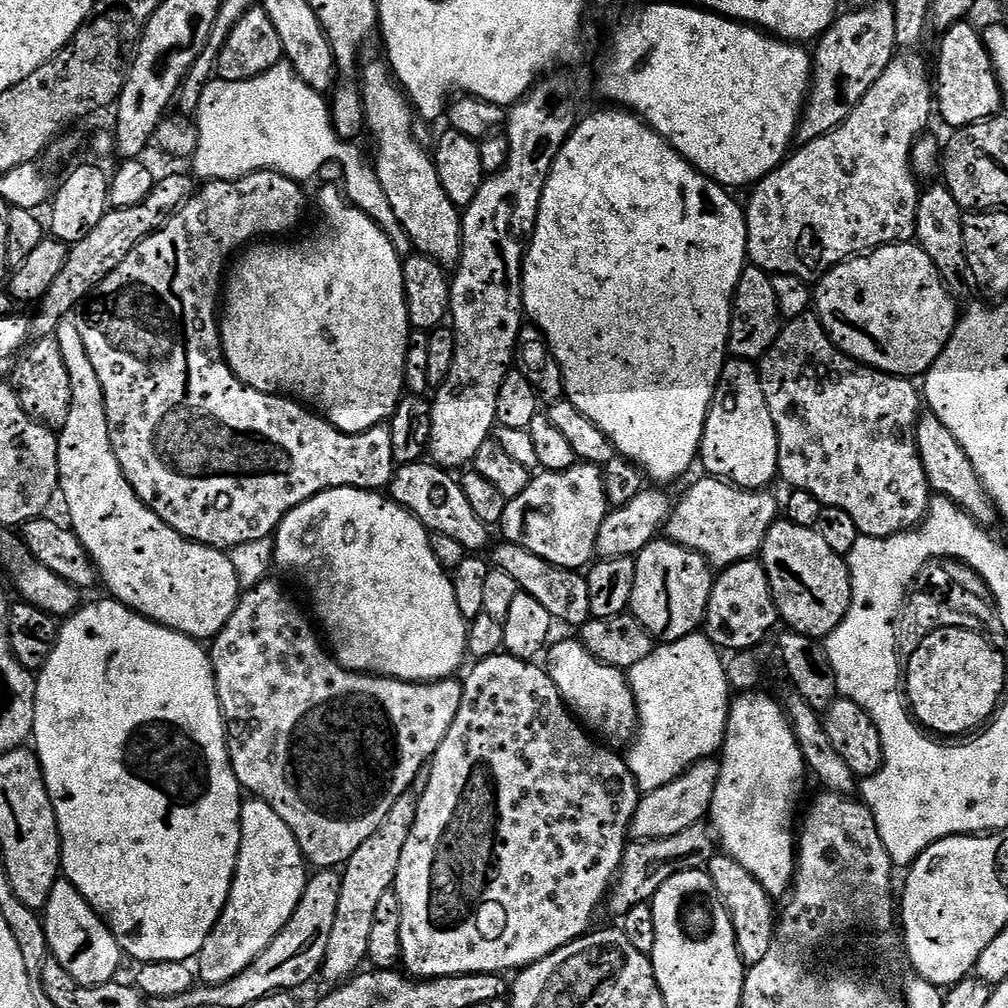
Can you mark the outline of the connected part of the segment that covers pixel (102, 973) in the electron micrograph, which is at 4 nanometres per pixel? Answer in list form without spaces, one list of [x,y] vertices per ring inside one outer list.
[[[66,878],[54,882],[54,890],[50,890],[50,898],[42,909],[42,919],[48,950],[51,959],[56,960],[79,984],[93,988],[99,984],[110,984],[117,979],[116,971],[120,968],[122,953],[120,944],[114,934],[104,925],[104,920],[90,905],[86,898],[82,898]]]

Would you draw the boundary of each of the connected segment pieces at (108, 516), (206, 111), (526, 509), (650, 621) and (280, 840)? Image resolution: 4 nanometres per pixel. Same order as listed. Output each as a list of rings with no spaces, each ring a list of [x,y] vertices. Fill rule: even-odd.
[[[65,318],[54,338],[70,373],[70,414],[66,418],[66,426],[58,430],[58,470],[59,491],[72,519],[72,531],[82,546],[86,546],[111,599],[133,608],[139,616],[155,620],[163,628],[190,636],[197,642],[211,641],[226,626],[226,622],[230,622],[230,614],[234,614],[242,595],[231,555],[219,548],[195,544],[193,540],[178,534],[166,526],[154,510],[147,508],[138,494],[134,494],[130,482],[126,482],[126,474],[122,474],[122,466],[118,466],[118,458],[114,458],[114,446],[110,446],[110,430],[106,422],[106,398],[102,398],[102,381],[90,362],[90,354],[86,354],[86,345],[82,343],[82,334],[78,334],[75,319]]]
[[[282,62],[266,74],[258,78],[250,78],[246,82],[226,82],[225,80],[214,78],[202,90],[202,102],[198,110],[194,113],[194,125],[197,132],[197,148],[190,157],[192,163],[191,171],[197,177],[201,176],[201,181],[209,180],[240,180],[252,172],[281,172],[291,180],[305,182],[311,178],[319,177],[322,166],[326,162],[336,160],[344,167],[343,187],[346,189],[346,199],[348,203],[362,210],[376,223],[390,238],[394,250],[402,258],[413,255],[414,249],[402,222],[394,214],[394,209],[390,206],[390,198],[386,198],[386,190],[382,190],[382,182],[378,182],[378,174],[371,163],[364,161],[364,156],[352,142],[342,142],[340,135],[334,130],[332,125],[332,113],[330,104],[321,93],[315,92],[298,74],[292,65]]]
[[[578,462],[565,472],[545,472],[533,475],[532,481],[518,494],[518,498],[508,501],[506,514],[502,514],[498,525],[503,539],[522,546],[522,550],[530,550],[530,554],[538,554],[538,558],[546,558],[554,566],[584,570],[593,563],[596,556],[598,530],[602,530],[602,522],[608,517],[610,505],[604,489],[604,473],[597,465]]]
[[[657,538],[636,556],[630,615],[651,634],[653,641],[673,644],[676,640],[693,635],[703,625],[713,579],[714,569],[702,554],[678,546],[667,538]]]
[[[248,798],[240,806],[240,849],[230,894],[218,922],[210,930],[198,957],[198,976],[203,983],[221,984],[246,970],[266,946],[290,922],[302,890],[306,890],[309,865],[296,835],[278,818],[274,806]]]

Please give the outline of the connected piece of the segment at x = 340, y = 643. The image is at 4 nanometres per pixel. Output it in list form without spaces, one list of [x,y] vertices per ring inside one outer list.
[[[365,488],[326,490],[290,510],[274,539],[275,567],[293,572],[312,591],[315,619],[324,623],[327,647],[346,670],[409,682],[435,682],[457,675],[460,663],[466,660],[470,624],[454,602],[451,575],[430,550],[428,529],[402,506]]]

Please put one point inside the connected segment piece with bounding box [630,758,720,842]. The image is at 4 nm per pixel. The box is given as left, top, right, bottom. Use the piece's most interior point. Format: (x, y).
(685, 802)

